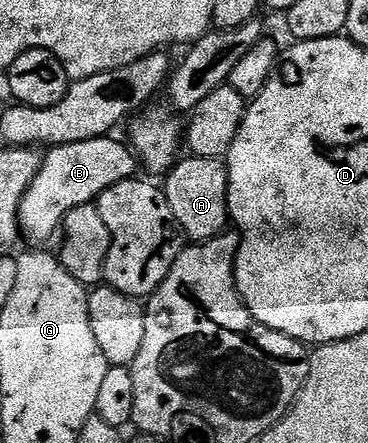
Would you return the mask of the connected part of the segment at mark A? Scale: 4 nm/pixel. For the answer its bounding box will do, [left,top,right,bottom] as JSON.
[163,154,229,242]

